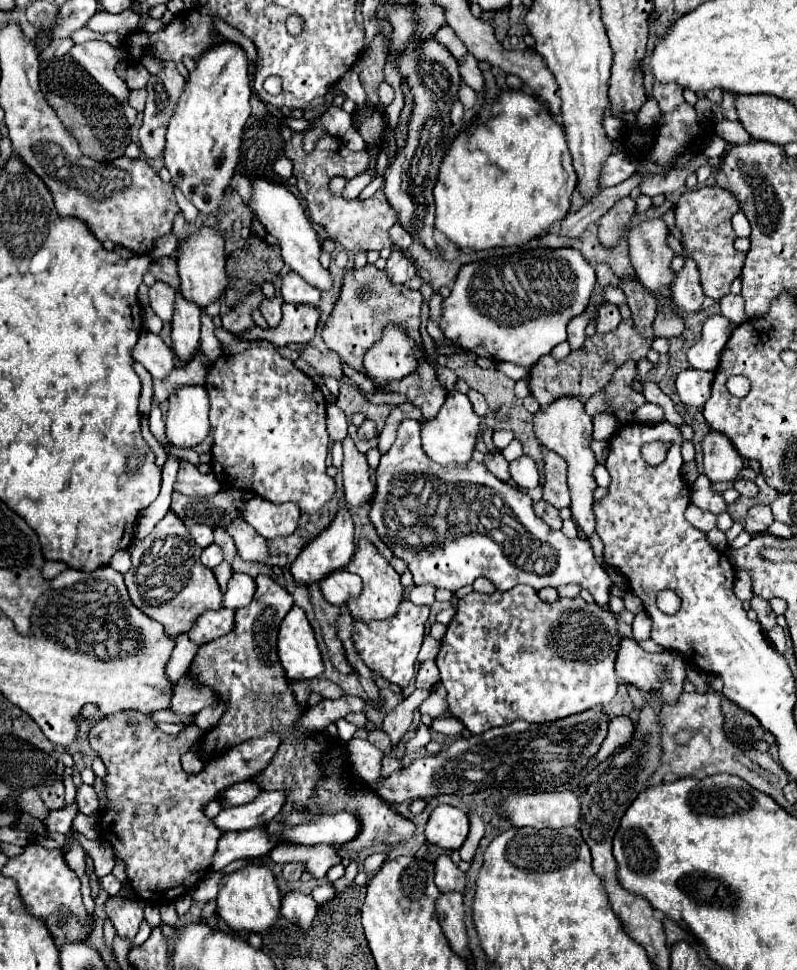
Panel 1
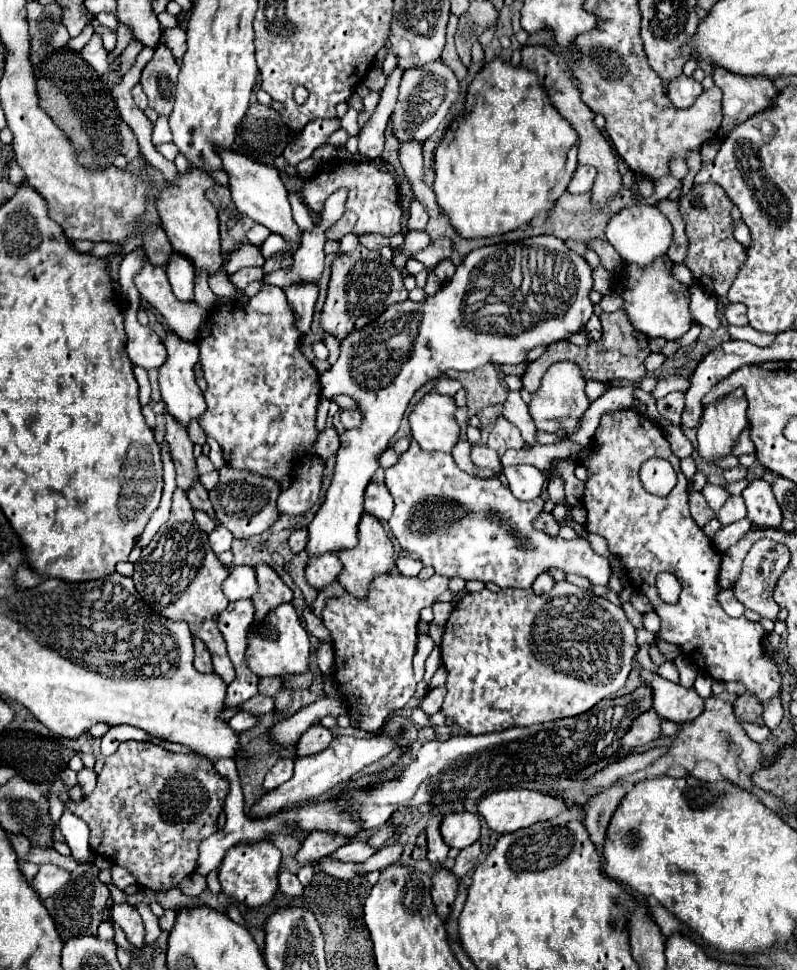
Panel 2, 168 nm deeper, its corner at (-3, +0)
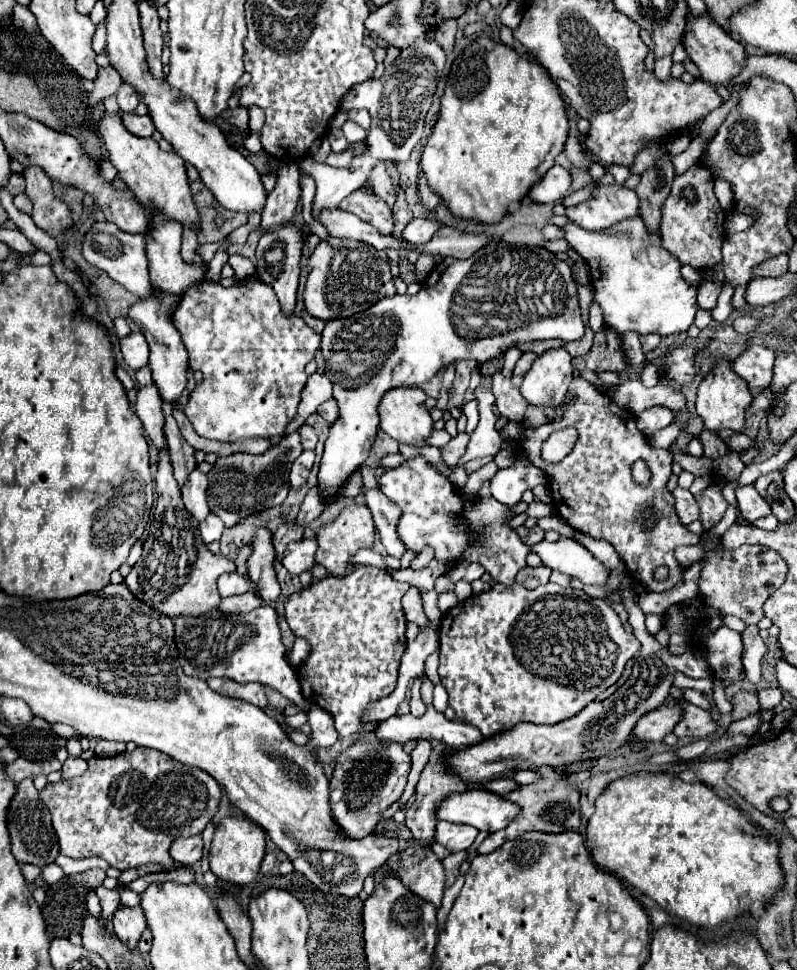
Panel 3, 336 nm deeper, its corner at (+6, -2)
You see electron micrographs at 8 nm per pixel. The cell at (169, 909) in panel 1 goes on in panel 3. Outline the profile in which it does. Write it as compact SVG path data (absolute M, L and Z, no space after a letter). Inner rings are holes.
M122 886L120 888L120 906L140 906L140 894Z

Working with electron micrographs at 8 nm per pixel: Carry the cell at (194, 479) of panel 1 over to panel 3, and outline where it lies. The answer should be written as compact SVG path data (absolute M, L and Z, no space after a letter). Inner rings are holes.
M154 384L142 386L138 390L138 398L136 398L136 406L134 412L142 422L144 432L150 436L150 440L156 444L158 452L160 448L166 448L166 440L164 440L164 416L160 412L160 394L158 388Z

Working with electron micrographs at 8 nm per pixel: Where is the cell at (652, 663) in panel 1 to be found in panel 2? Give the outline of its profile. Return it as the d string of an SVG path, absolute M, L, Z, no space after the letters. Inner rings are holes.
M639 666L639 670L641 682L647 684L653 692L653 710L661 718L667 718L677 724L691 722L693 718L697 718L703 706L703 698L697 696L693 688L685 688L677 682L671 682L651 670L645 670L643 666Z

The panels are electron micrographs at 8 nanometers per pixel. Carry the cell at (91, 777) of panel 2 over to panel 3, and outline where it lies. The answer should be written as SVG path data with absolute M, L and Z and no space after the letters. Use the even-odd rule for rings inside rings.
M68 756L66 762L62 764L62 778L74 778L74 776L80 776L80 774L84 774L84 770L86 770L86 760L84 760L84 758Z

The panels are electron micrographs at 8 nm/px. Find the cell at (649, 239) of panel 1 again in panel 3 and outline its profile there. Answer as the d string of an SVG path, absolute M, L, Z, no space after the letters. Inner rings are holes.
M594 162L588 168L588 174L594 182L592 196L576 206L566 208L566 216L570 222L574 222L590 232L600 232L622 218L638 216L638 198L636 198L634 190L620 186L616 182L610 186L600 184L602 176L606 174L606 170L600 162Z

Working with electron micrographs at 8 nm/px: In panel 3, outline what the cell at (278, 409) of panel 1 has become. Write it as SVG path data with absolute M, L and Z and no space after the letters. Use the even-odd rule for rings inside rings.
M246 276L230 288L212 280L200 280L200 284L188 286L172 314L172 322L182 334L190 368L200 370L204 376L192 390L184 408L184 414L192 422L196 434L220 442L236 442L246 436L284 434L284 428L296 416L300 392L308 378L304 366L314 360L314 354L320 348L320 334L316 334L300 316L284 314L272 286L254 276Z

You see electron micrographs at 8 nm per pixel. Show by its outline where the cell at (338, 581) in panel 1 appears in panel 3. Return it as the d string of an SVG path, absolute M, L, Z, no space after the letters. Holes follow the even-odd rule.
M302 538L296 542L290 542L284 550L282 564L290 574L302 574L304 570L312 570L314 566L314 554L316 554L316 540L314 538Z

